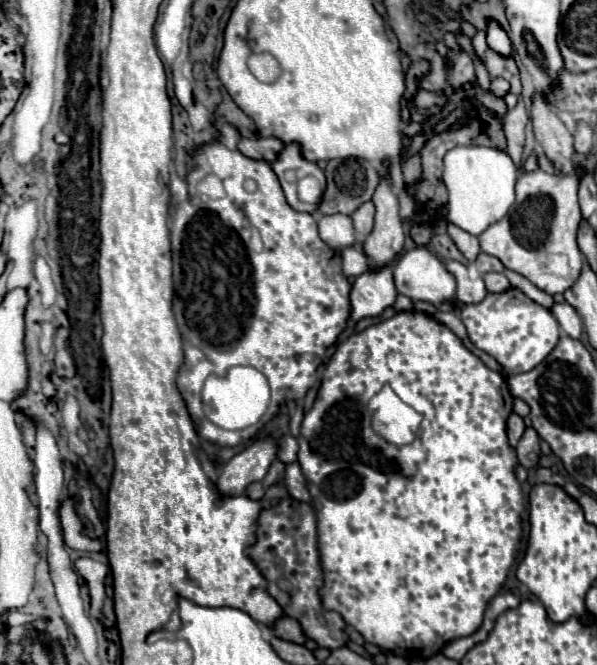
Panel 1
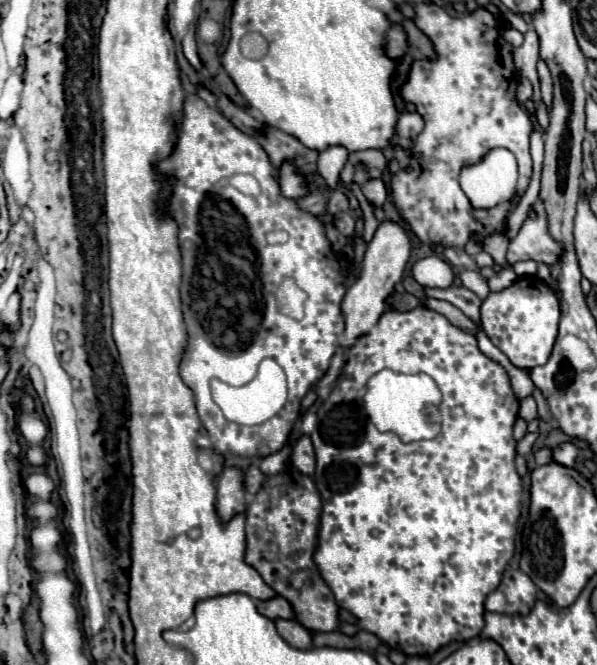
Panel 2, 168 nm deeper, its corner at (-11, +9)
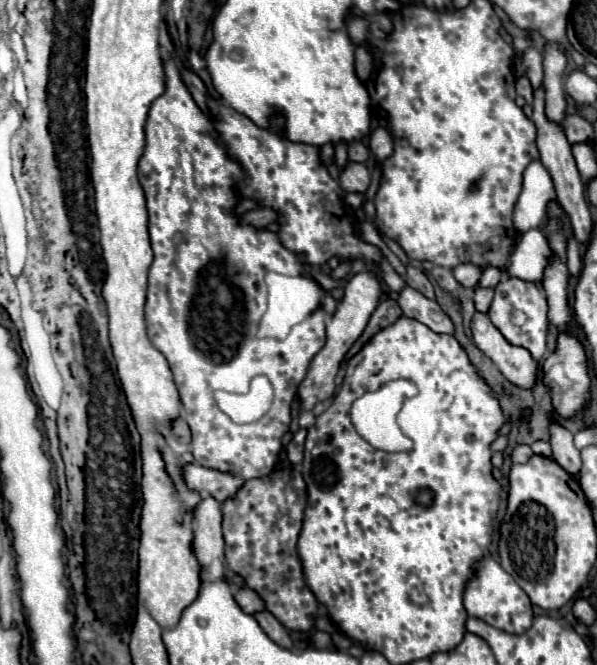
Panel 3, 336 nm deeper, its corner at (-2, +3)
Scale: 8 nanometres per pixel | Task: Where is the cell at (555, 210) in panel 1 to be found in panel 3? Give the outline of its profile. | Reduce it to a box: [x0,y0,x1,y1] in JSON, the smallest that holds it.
[479,267,503,287]

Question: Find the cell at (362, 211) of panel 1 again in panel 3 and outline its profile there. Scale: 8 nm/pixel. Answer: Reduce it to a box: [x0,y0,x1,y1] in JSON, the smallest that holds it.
[341,163,369,193]

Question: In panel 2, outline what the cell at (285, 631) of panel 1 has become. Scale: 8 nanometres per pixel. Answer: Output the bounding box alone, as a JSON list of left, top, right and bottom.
[256,597,292,619]

